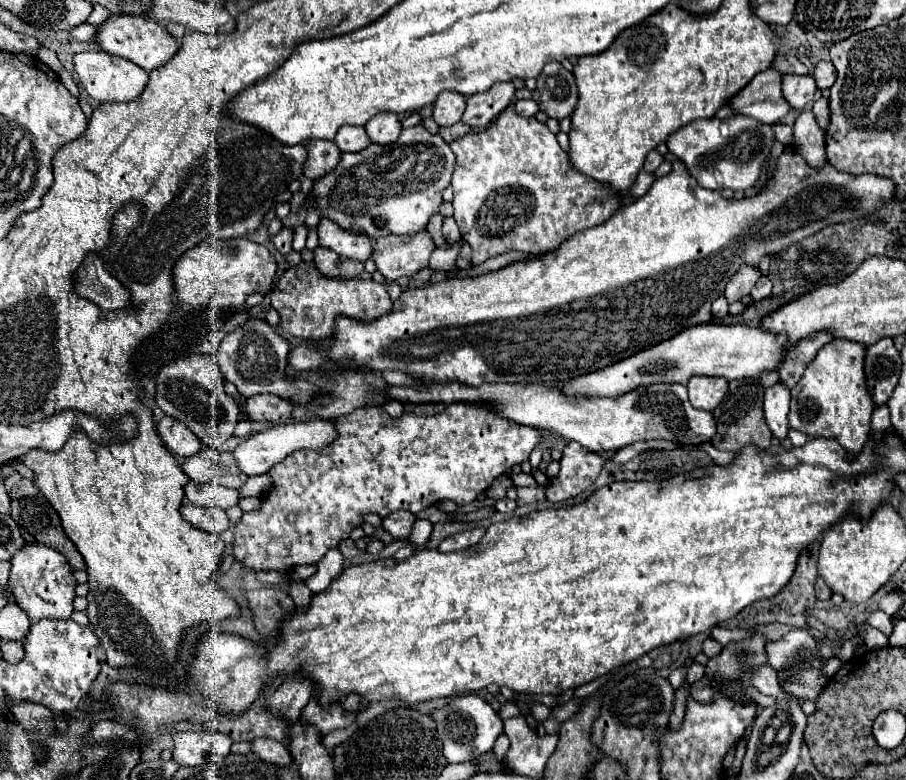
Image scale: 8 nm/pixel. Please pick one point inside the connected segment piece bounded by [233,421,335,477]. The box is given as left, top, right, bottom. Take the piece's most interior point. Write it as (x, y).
(256, 455)

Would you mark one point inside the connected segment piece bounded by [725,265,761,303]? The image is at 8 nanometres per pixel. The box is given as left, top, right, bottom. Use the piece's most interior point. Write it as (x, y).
(741, 283)

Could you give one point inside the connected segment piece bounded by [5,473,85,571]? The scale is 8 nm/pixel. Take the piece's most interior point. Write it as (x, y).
(39, 523)

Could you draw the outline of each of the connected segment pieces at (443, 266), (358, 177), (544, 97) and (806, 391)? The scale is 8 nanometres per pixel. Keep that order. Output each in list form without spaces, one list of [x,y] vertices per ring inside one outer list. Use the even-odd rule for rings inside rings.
[[[455,247],[451,249],[435,249],[429,261],[429,267],[435,271],[453,271],[455,269]]]
[[[421,125],[411,129],[403,129],[401,137],[393,145],[375,145],[371,143],[361,153],[343,153],[337,169],[329,173],[323,181],[317,181],[311,189],[311,195],[317,199],[323,217],[339,223],[343,229],[369,235],[371,239],[379,239],[385,235],[413,235],[421,231],[429,217],[439,211],[443,203],[443,189],[451,183],[455,167],[455,155],[451,147],[441,139],[441,135],[431,135]]]
[[[561,63],[545,65],[541,77],[537,79],[537,89],[533,91],[533,101],[539,105],[539,109],[561,121],[573,115],[577,97],[579,91],[573,73],[567,71]]]
[[[831,341],[819,349],[799,383],[791,389],[789,425],[801,433],[807,433],[809,437],[833,437],[839,441],[839,445],[843,445],[843,449],[847,449],[847,453],[859,453],[871,431],[873,409],[875,405],[865,383],[865,347],[853,345],[853,341]]]

